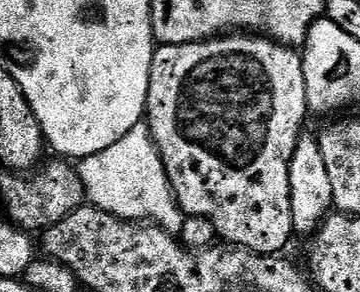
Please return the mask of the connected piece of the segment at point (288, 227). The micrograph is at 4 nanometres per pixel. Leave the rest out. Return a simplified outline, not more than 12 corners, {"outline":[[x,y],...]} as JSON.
{"outline":[[245,32],[153,51],[144,121],[181,213],[295,238],[302,55]]}

